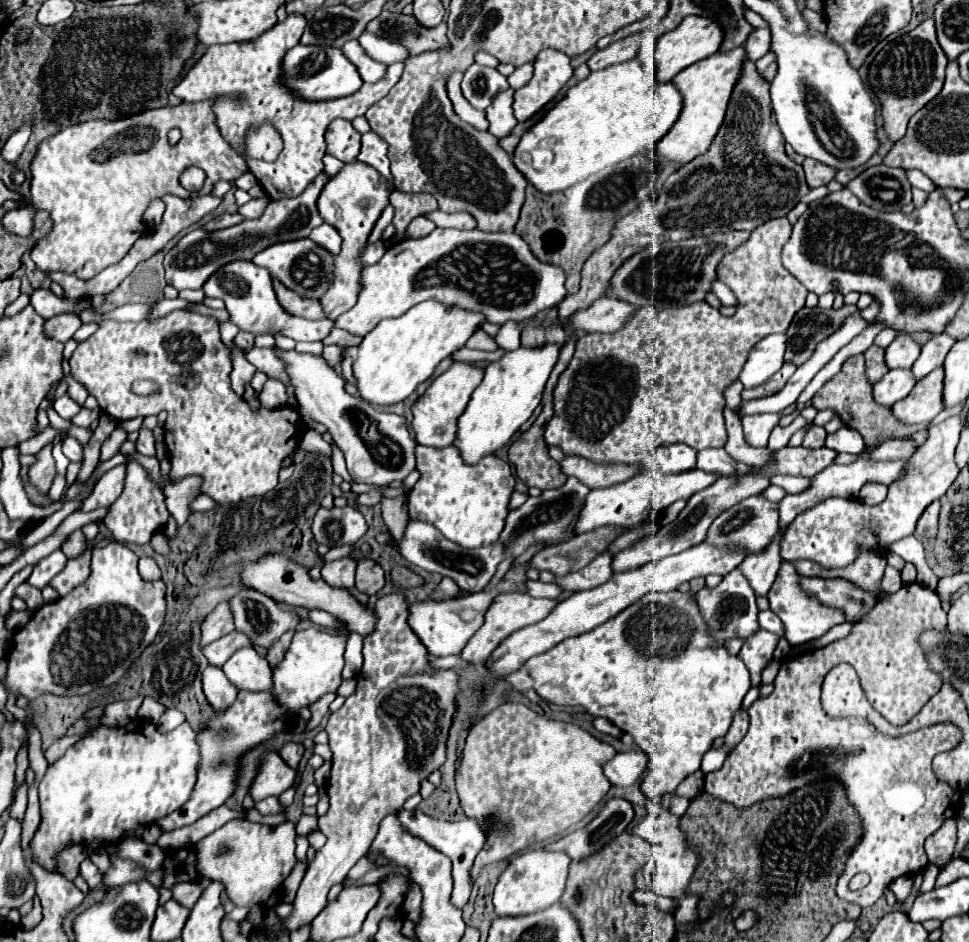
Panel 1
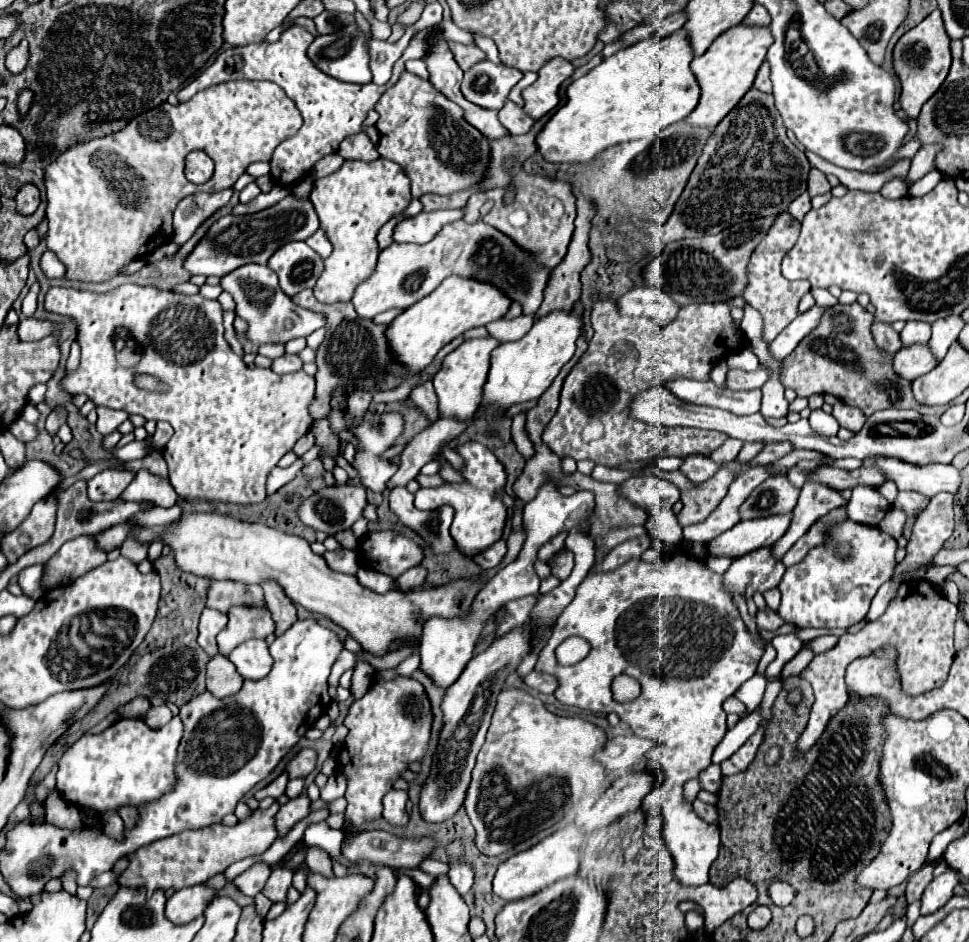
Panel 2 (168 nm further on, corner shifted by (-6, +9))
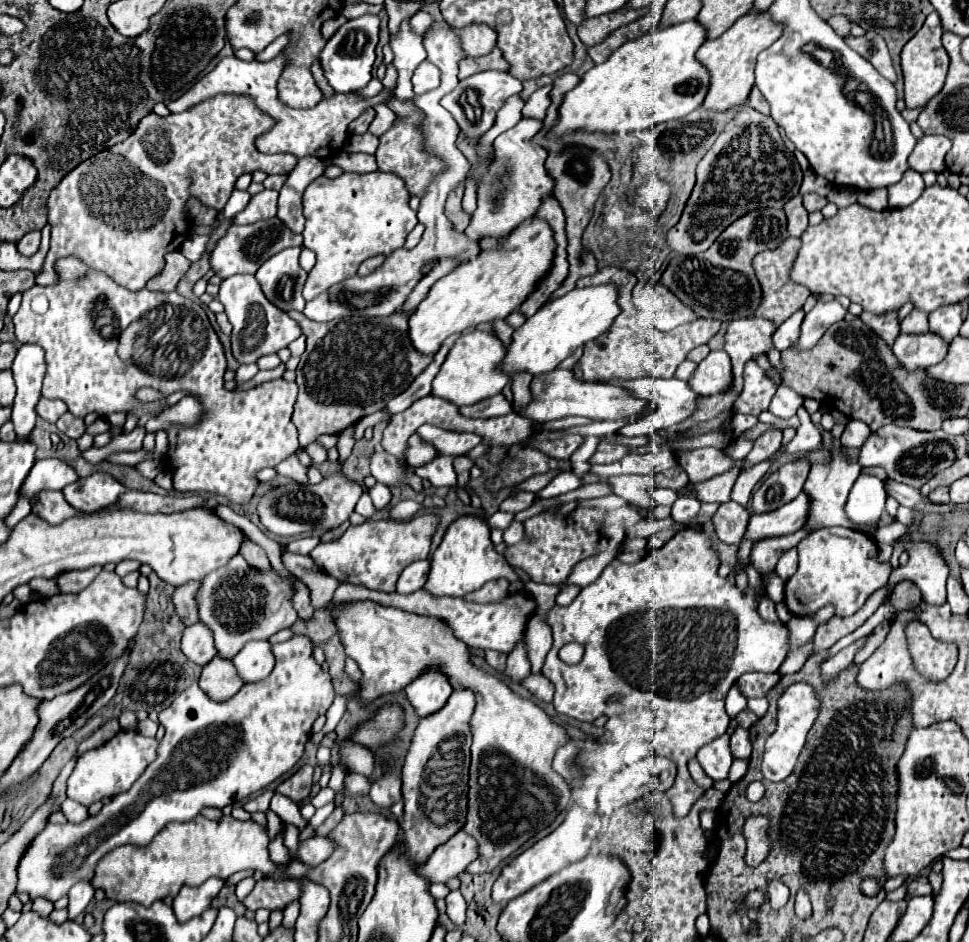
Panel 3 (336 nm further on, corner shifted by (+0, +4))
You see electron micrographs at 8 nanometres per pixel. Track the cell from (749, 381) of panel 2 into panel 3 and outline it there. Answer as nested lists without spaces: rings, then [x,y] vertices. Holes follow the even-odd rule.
[[[711,351],[689,379],[691,389],[699,395],[727,393],[727,389],[731,389],[731,381],[735,381],[735,375],[731,373],[731,359],[725,351]]]

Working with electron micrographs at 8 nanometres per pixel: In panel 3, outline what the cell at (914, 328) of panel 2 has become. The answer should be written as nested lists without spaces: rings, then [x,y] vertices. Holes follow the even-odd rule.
[[[913,309],[903,321],[901,321],[901,331],[903,333],[925,333],[927,327],[927,313]]]

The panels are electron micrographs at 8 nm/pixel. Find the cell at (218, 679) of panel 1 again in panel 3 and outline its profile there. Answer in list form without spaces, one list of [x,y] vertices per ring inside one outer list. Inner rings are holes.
[[[213,657],[203,667],[203,673],[199,679],[199,687],[213,701],[227,701],[241,689],[241,685],[243,685],[243,681],[237,675],[233,663],[229,659],[221,659],[221,657]]]

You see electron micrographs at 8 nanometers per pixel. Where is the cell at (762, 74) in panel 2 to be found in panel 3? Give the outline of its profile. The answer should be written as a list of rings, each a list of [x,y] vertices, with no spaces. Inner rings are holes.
[[[757,87],[751,89],[751,93],[749,93],[749,97],[747,97],[747,103],[749,103],[753,109],[757,109],[759,113],[769,113],[769,105],[767,105],[765,97],[759,93]]]

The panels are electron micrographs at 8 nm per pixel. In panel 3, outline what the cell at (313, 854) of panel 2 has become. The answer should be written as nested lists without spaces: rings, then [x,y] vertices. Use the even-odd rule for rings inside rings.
[[[287,825],[285,827],[285,847],[289,849],[291,857],[297,859],[297,849],[299,849],[299,829],[295,825]]]

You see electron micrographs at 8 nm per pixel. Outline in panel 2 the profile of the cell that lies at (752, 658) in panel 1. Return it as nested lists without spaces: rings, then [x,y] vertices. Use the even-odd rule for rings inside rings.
[[[769,608],[757,612],[755,620],[757,620],[757,626],[763,628],[763,630],[777,630],[779,626],[785,624],[785,620],[783,620],[777,612],[773,612],[773,610],[769,610]]]

